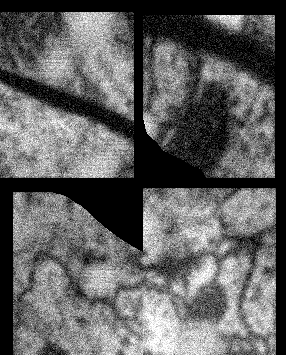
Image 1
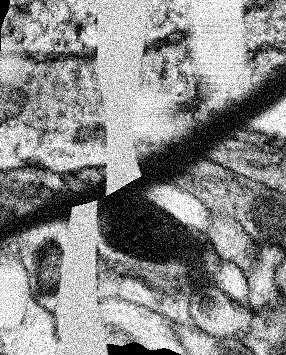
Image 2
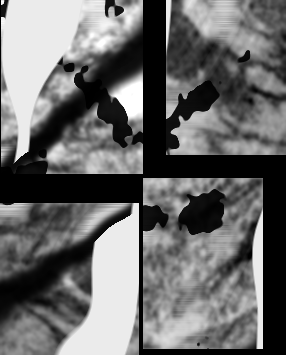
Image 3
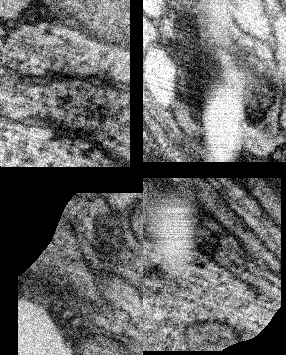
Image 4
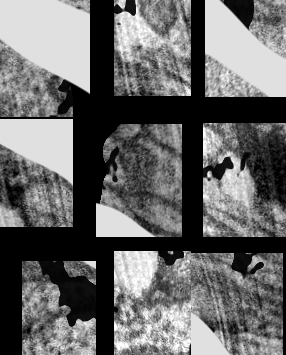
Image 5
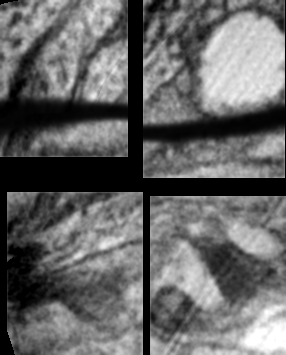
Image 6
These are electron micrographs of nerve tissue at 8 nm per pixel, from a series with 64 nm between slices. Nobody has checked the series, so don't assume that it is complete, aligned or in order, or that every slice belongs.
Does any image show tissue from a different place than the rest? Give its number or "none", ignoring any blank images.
1

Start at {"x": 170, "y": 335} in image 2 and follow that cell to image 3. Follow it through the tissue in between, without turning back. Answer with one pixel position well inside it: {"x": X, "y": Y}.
{"x": 192, "y": 147}

